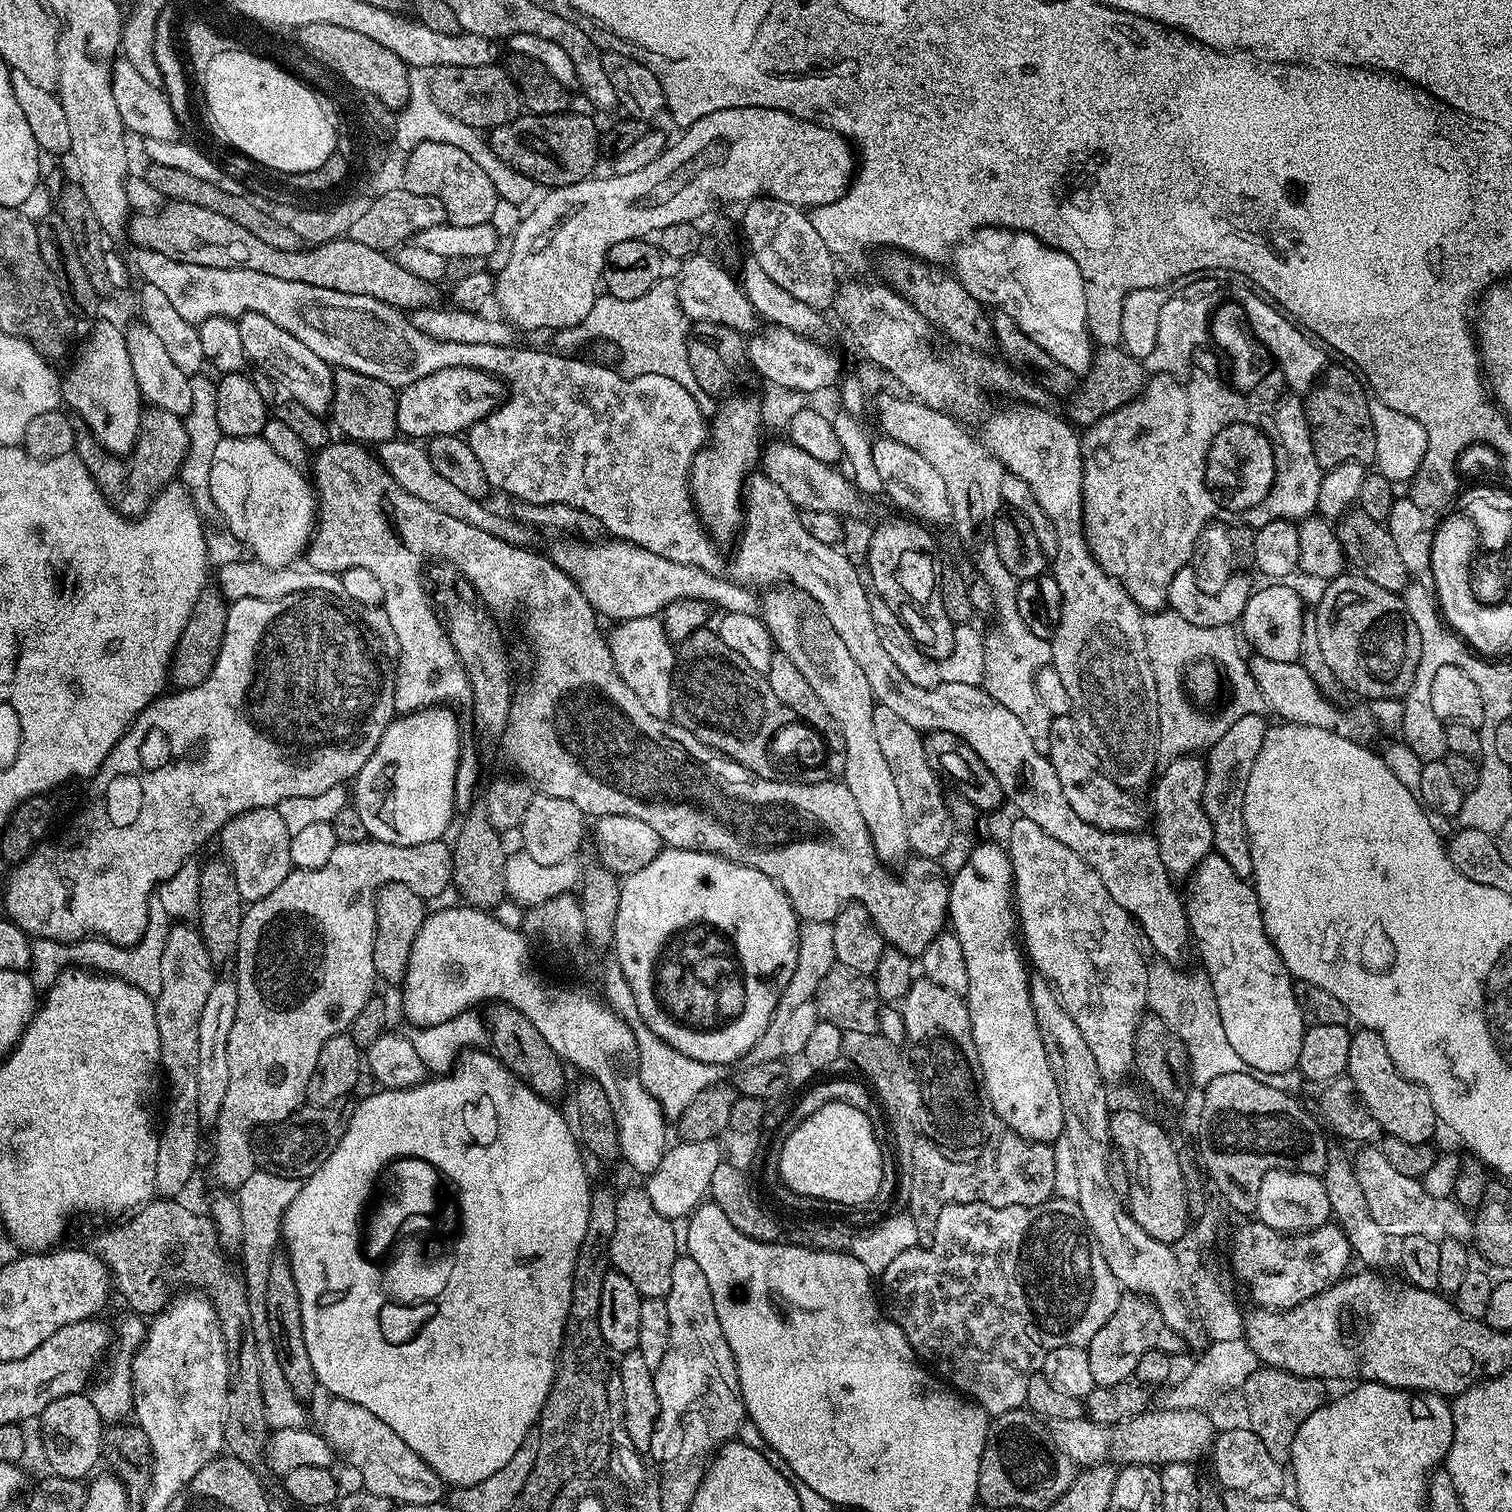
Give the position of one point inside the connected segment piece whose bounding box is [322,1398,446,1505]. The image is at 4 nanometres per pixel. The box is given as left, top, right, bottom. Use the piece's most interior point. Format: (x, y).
(387, 1467)

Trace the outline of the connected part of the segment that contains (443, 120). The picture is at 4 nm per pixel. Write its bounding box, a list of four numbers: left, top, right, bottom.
[395,71,538,206]

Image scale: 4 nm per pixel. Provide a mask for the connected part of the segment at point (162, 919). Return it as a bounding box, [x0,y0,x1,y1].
[30,898,170,993]

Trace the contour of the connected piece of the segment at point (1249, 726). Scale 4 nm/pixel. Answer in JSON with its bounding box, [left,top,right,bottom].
[1204,715,1270,878]

